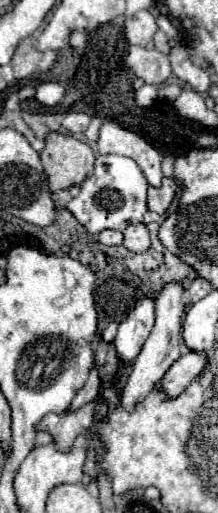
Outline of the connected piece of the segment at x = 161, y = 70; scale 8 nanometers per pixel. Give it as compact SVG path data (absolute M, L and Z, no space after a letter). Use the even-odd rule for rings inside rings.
M130 46L128 56L126 56L126 64L146 84L158 86L158 84L164 84L172 76L168 56L158 52L156 48Z

